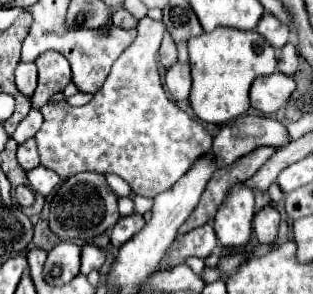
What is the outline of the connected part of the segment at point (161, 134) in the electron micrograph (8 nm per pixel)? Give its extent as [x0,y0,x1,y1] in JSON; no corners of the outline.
[35,17,213,197]

